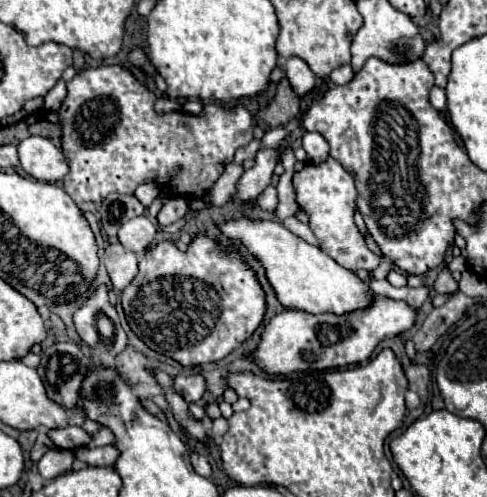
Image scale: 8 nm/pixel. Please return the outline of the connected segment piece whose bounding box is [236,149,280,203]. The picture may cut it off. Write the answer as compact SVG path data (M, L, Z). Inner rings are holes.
M260 149L256 153L254 167L244 171L244 175L240 177L238 187L236 187L236 197L242 201L254 203L256 197L270 185L278 157L280 157L278 149Z

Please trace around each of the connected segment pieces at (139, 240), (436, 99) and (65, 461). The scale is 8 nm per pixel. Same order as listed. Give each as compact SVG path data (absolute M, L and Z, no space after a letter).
M140 215L140 217L130 219L118 231L120 243L126 249L134 251L134 253L144 253L152 243L158 241L158 237L160 237L158 227L146 215Z
M432 87L432 91L430 91L430 103L432 103L432 107L436 111L440 111L440 113L446 111L446 95L444 95L444 91L440 87Z
M50 449L42 455L42 459L36 463L38 465L38 473L42 479L50 481L54 477L58 477L60 473L68 471L72 467L74 455L70 451L62 451L62 449Z

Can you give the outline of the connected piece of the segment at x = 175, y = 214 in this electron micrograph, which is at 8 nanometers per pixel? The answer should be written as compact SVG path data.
M170 199L166 201L166 205L162 207L162 211L158 213L158 223L160 227L166 227L166 225L172 225L176 219L180 219L184 213L186 213L188 205L186 201L182 199Z

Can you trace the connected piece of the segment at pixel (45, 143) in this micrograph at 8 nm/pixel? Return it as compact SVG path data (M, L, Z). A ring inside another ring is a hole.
M28 137L18 145L20 167L38 181L56 183L68 173L62 149L44 137Z

